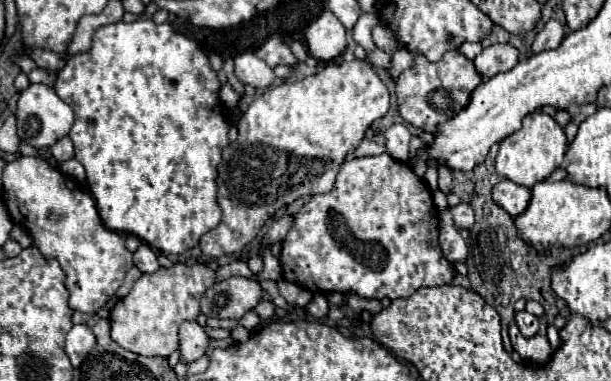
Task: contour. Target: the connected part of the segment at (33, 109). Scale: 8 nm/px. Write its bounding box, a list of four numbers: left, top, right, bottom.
[17,84,73,148]

